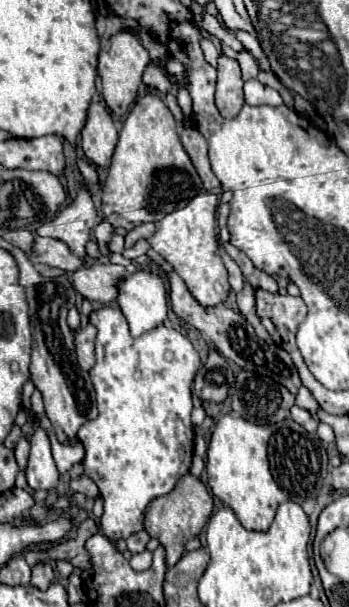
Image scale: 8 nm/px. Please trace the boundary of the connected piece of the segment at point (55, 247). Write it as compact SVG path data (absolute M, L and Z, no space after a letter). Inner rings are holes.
M36 236L36 250L32 250L28 258L32 264L46 264L46 266L60 268L66 272L74 272L84 264L82 258L70 254L64 242L54 240L54 238L40 238L40 236Z

